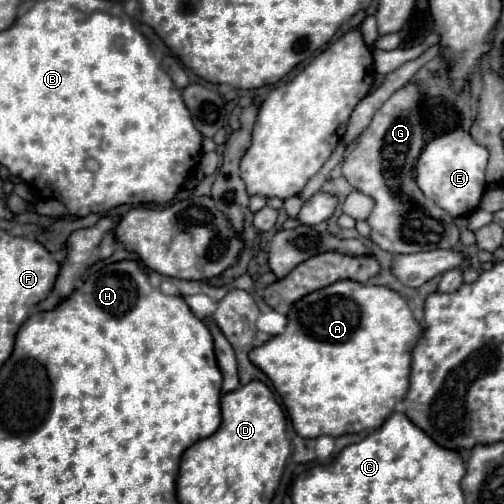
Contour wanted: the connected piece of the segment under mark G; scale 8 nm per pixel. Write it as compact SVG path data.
M404 85L398 89L376 111L372 123L342 161L342 175L346 181L356 191L374 199L374 207L366 217L372 243L390 253L452 249L460 241L460 229L454 219L430 201L412 177L414 165L424 147L424 125L420 119L418 99L420 89L416 85Z

